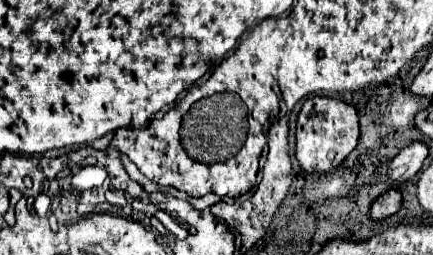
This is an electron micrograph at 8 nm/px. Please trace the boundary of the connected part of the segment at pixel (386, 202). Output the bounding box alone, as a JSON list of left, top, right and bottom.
[370,189,402,219]

